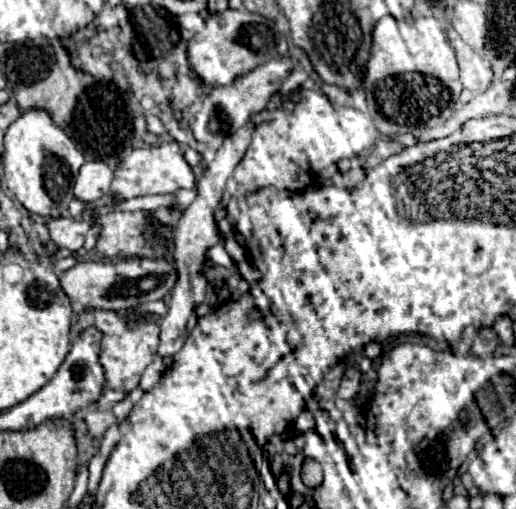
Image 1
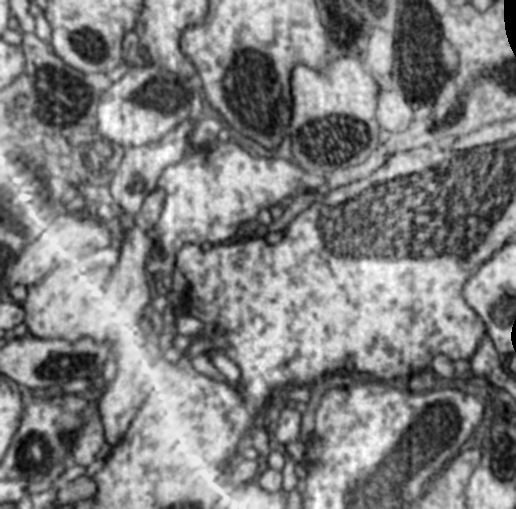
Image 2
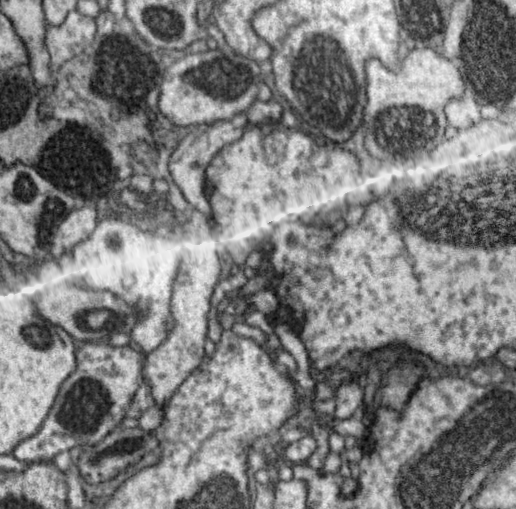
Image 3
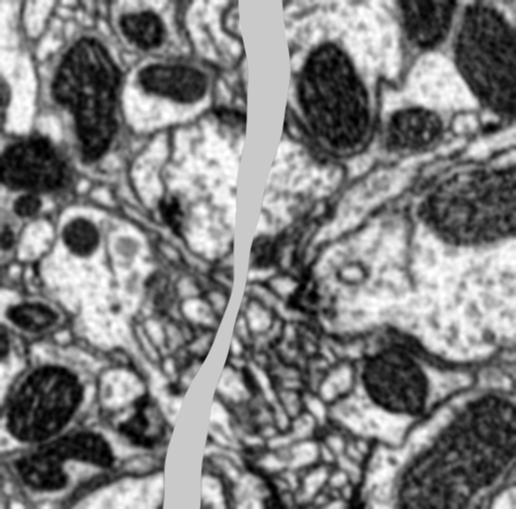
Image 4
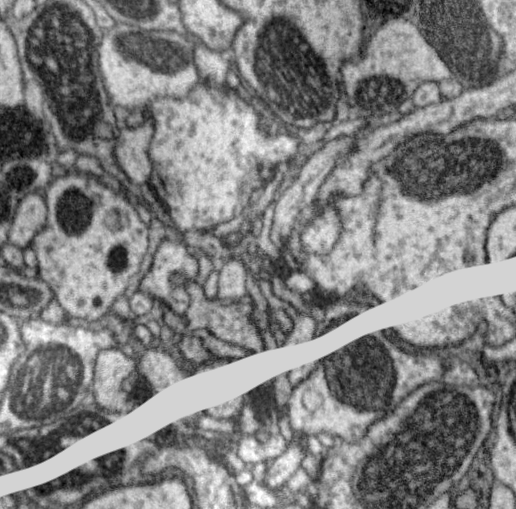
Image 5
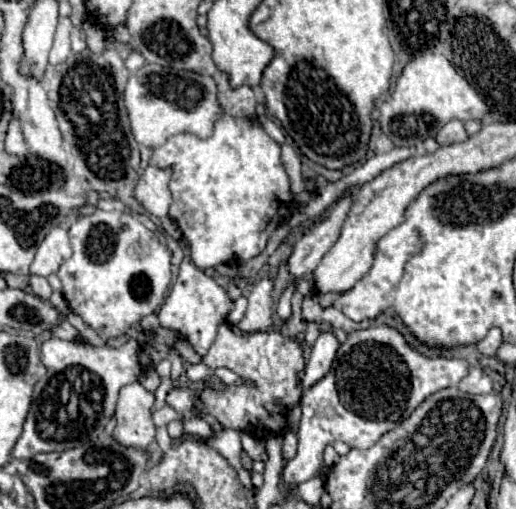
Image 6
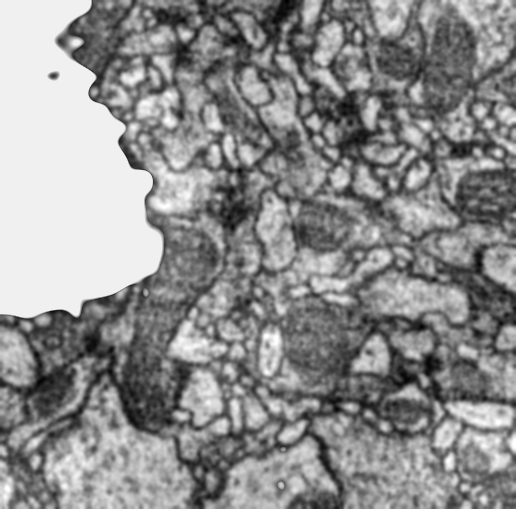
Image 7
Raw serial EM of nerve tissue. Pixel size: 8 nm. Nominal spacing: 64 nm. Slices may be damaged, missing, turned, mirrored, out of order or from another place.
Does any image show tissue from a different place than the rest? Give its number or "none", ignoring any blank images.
7

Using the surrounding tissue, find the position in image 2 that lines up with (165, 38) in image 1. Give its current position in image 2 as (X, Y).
(79, 97)

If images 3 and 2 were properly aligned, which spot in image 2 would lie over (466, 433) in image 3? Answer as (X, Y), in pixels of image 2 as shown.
(407, 444)

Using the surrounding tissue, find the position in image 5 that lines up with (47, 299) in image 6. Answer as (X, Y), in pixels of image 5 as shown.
(25, 276)

